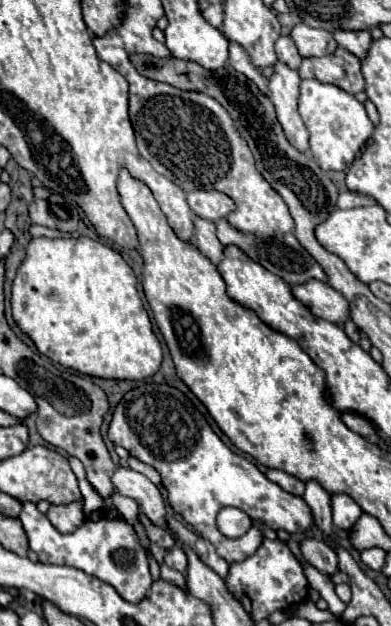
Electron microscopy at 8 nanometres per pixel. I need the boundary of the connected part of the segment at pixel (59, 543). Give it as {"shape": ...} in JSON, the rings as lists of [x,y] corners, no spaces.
{"shape":[[[24,502],[22,512],[18,514],[22,528],[26,532],[26,538],[30,542],[30,550],[34,550],[42,564],[58,564],[58,566],[72,566],[78,568],[106,584],[110,584],[126,602],[140,602],[150,584],[152,576],[148,570],[148,558],[144,548],[138,544],[134,528],[120,518],[100,518],[98,522],[86,520],[76,532],[72,534],[60,534],[46,514],[38,512],[36,504]]]}

